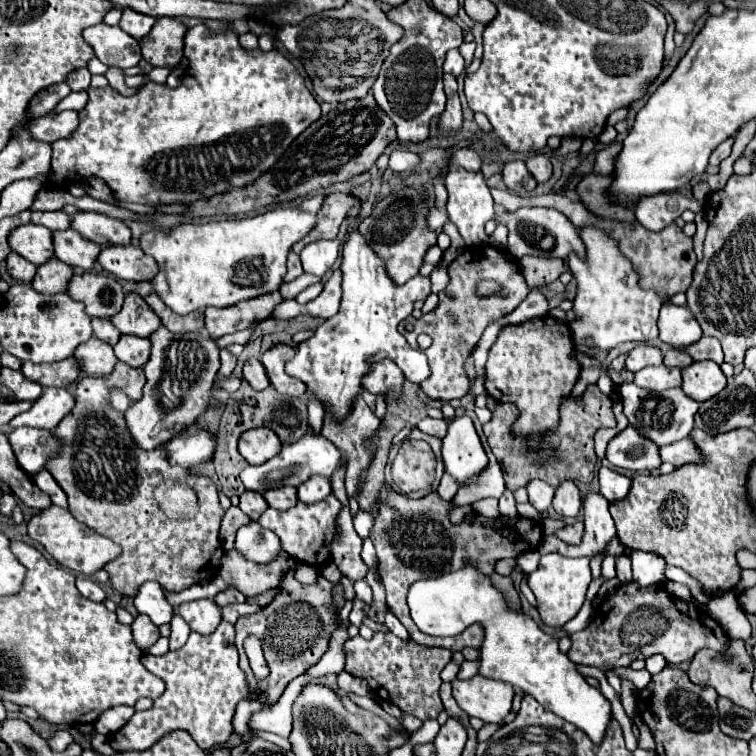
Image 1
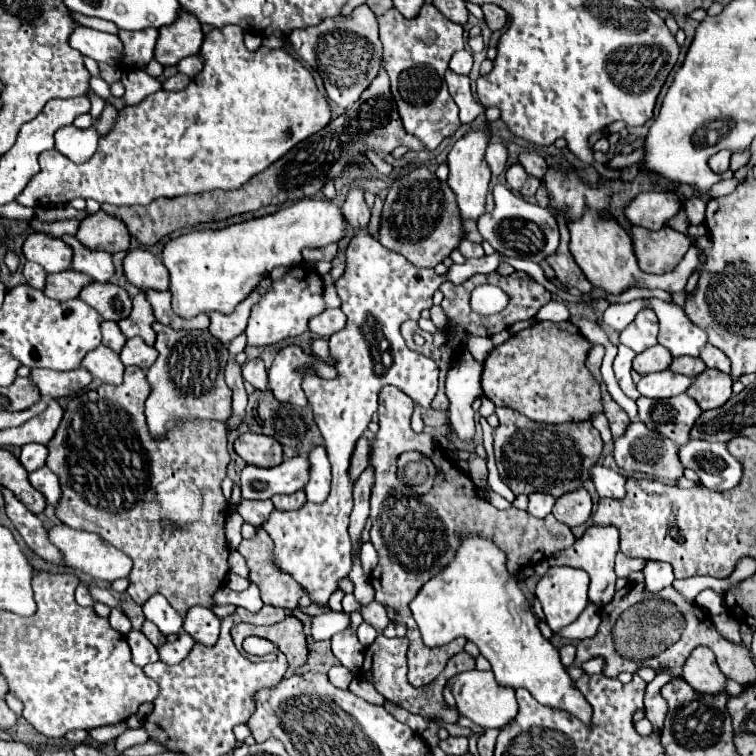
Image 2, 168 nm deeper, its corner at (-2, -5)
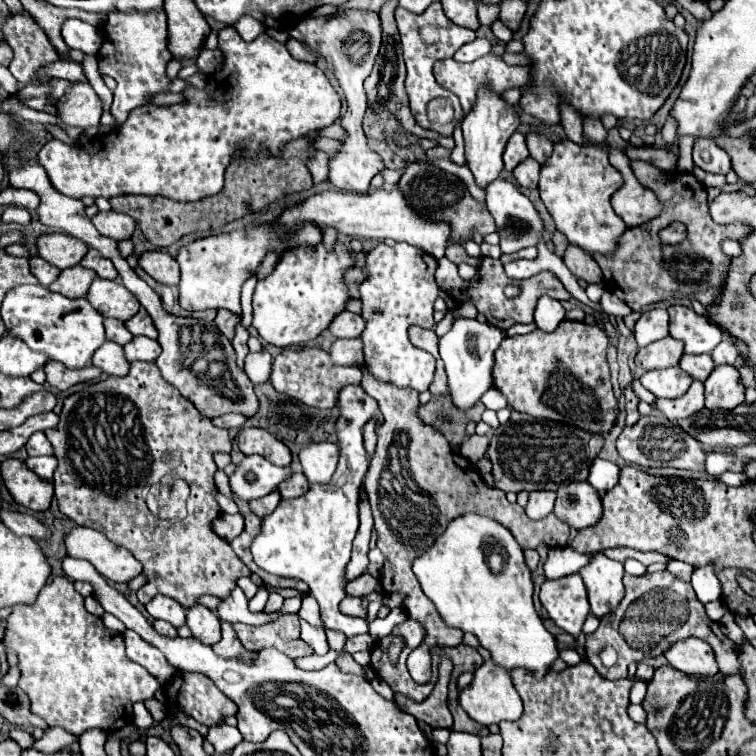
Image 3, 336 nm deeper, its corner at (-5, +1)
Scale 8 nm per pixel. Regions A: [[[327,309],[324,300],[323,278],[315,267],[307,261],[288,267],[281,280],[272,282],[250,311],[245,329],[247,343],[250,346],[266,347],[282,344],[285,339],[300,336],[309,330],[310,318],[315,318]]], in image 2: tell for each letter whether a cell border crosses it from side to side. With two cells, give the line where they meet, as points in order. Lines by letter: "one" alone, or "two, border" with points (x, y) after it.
A: one

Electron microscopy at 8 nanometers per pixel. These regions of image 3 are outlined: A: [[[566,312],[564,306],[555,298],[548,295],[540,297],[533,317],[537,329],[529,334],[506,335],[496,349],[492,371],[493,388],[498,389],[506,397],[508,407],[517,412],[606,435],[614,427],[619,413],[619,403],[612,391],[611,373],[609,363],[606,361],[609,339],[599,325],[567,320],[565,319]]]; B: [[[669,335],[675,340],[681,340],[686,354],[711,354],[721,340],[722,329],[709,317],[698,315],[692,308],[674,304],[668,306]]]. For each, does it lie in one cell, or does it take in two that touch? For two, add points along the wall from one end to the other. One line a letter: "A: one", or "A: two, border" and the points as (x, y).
A: two, border (564, 318), (552, 331), (537, 329)
B: one

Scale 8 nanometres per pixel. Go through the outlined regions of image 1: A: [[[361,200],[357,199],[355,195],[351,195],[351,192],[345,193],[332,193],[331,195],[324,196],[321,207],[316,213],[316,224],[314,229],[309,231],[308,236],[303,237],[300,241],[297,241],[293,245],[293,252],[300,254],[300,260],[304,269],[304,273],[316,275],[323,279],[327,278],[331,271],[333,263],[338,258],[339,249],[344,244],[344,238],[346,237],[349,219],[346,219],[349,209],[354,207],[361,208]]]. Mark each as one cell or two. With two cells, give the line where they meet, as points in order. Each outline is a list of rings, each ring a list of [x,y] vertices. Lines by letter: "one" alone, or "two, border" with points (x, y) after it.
A: two, border (345, 218), (341, 222), (335, 236), (320, 237), (311, 241), (300, 253)

